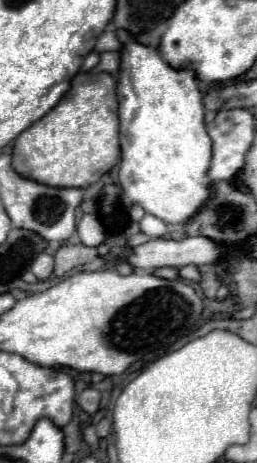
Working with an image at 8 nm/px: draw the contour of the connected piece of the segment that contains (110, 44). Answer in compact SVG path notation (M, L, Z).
M105 31L99 39L97 39L97 45L95 45L95 51L113 51L117 49L117 37L113 31Z

